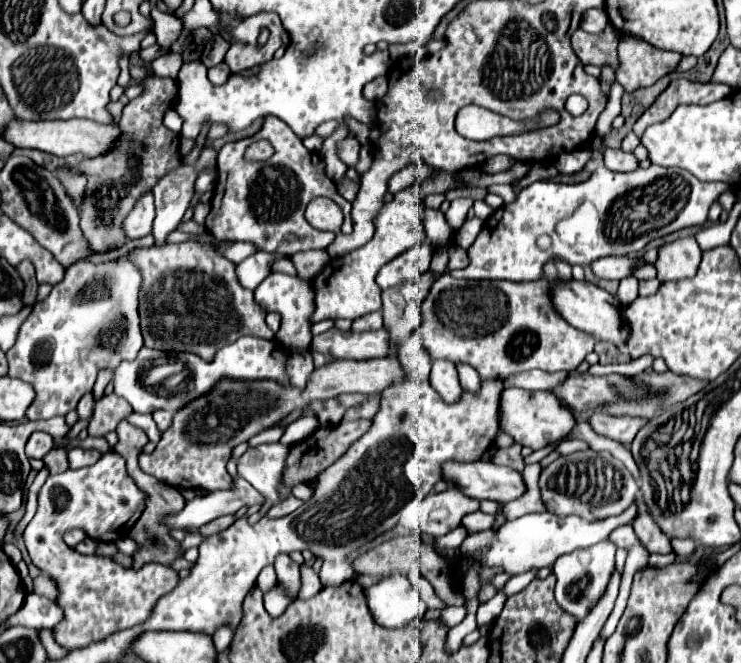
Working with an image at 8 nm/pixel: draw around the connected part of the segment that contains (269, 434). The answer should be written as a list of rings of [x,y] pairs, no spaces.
[[[275,427],[265,430],[254,437],[252,437],[247,443],[249,447],[256,447],[263,443],[271,443],[271,442],[278,442],[282,437],[285,427]]]

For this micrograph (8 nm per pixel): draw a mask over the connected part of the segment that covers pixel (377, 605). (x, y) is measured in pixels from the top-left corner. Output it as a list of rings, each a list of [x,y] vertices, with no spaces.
[[[394,575],[365,590],[368,607],[376,623],[388,629],[400,629],[418,617],[424,617],[426,605],[406,577]]]

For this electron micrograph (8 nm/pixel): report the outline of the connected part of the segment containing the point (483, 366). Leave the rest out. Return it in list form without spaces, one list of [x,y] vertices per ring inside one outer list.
[[[442,273],[434,279],[428,297],[422,303],[422,323],[418,327],[422,343],[430,353],[430,359],[448,359],[452,363],[472,365],[482,379],[500,379],[522,371],[574,371],[584,357],[594,349],[596,339],[584,331],[576,331],[570,323],[564,323],[552,311],[548,303],[548,281],[542,277],[538,281],[516,283],[516,281],[472,281],[454,279],[450,273]]]

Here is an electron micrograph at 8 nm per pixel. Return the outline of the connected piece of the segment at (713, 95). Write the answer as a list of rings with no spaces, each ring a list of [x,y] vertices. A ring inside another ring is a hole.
[[[674,79],[668,85],[668,89],[652,103],[652,107],[646,109],[646,113],[636,121],[634,133],[638,137],[644,135],[648,125],[666,121],[674,113],[674,109],[682,103],[688,103],[688,105],[714,103],[718,99],[718,91],[722,95],[722,89],[718,89],[716,83],[696,83],[688,79]]]

